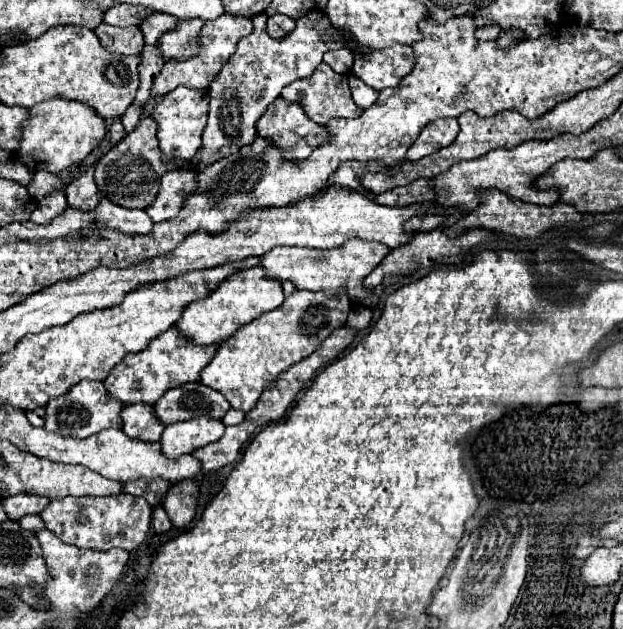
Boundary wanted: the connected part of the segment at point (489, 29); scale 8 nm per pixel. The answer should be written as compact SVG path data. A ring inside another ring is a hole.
M488 24L488 26L478 28L475 36L478 36L480 40L494 40L494 38L498 38L498 34L500 34L500 32L502 32L502 28L500 28L500 26L496 26L496 24Z

